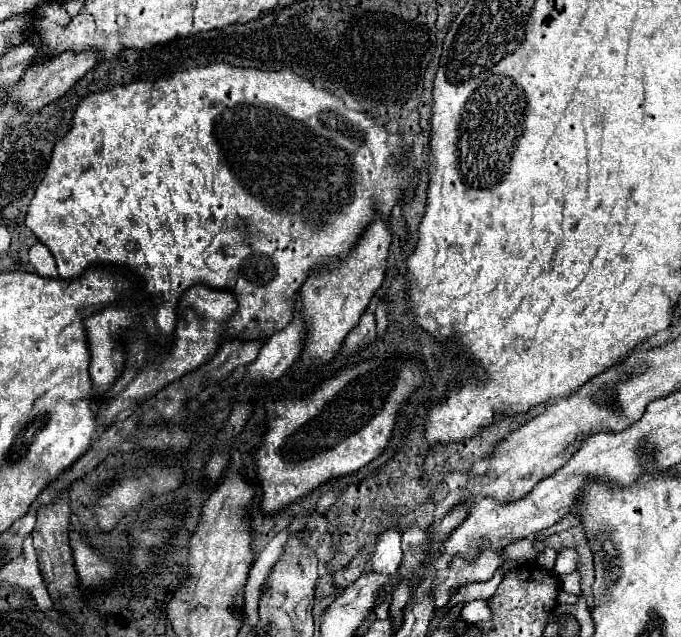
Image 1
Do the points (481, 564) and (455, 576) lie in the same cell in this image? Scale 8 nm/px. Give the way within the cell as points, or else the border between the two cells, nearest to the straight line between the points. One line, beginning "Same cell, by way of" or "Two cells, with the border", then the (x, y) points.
Same cell, by way of (472, 576)

